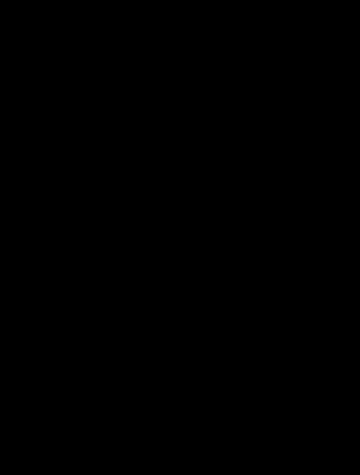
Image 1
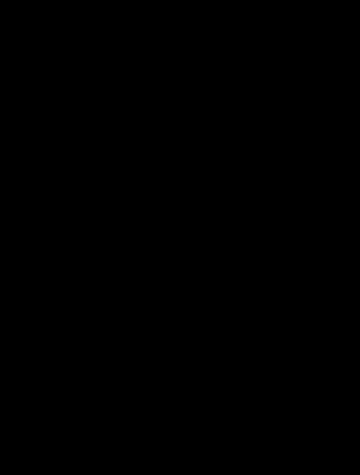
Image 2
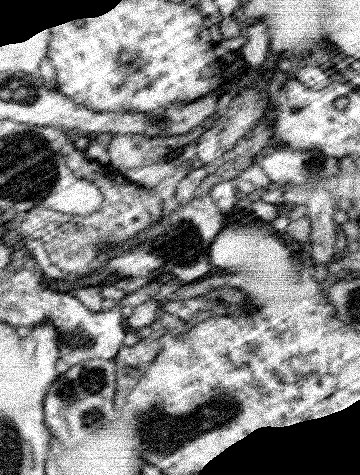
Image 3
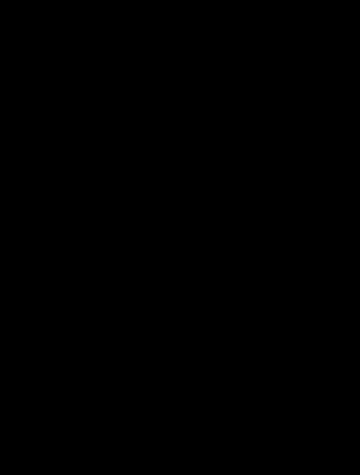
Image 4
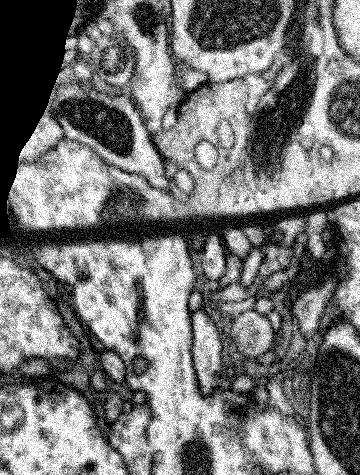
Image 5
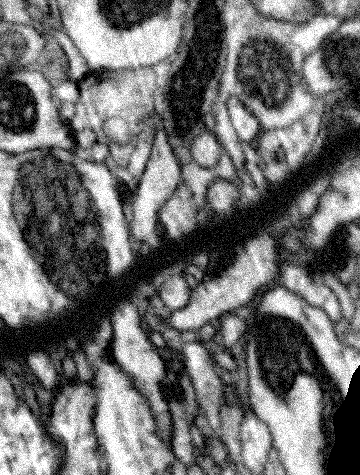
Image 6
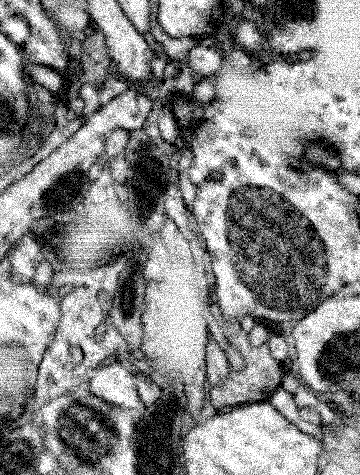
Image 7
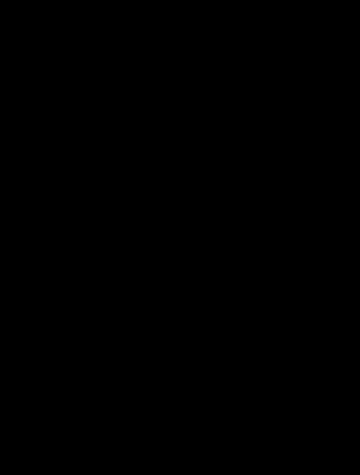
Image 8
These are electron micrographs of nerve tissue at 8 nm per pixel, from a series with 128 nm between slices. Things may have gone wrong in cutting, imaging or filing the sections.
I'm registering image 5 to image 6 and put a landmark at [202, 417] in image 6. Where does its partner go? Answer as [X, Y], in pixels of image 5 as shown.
[264, 453]

